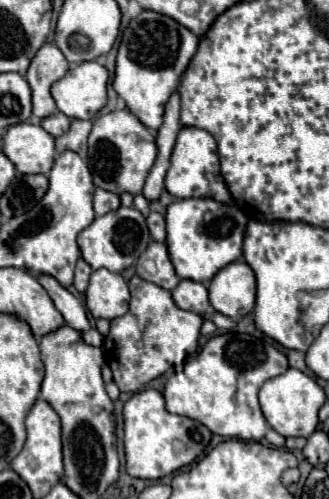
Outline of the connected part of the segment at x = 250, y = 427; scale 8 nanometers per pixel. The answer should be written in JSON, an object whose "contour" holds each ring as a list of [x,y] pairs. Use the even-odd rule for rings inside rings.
{"contour":[[[228,332],[210,338],[200,354],[184,366],[182,374],[172,374],[166,380],[164,386],[164,400],[166,400],[166,410],[170,414],[180,414],[186,418],[192,418],[200,424],[204,424],[212,434],[224,436],[224,438],[240,438],[240,440],[262,440],[268,428],[268,422],[260,410],[258,404],[258,390],[260,386],[274,378],[280,376],[288,370],[288,360],[282,352],[278,352],[272,344],[254,338],[250,334],[238,334],[238,332]],[[184,378],[192,382],[192,388],[184,388]]]}

